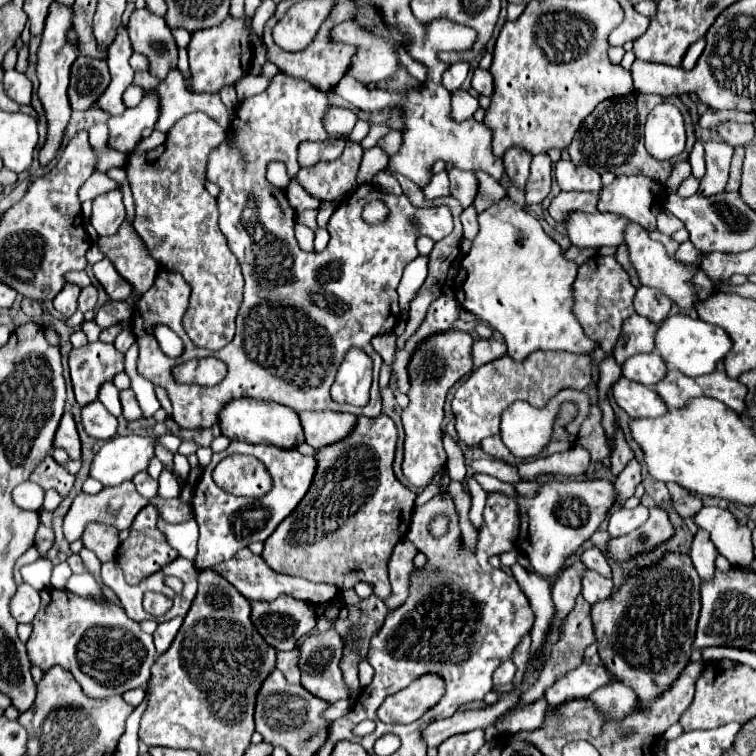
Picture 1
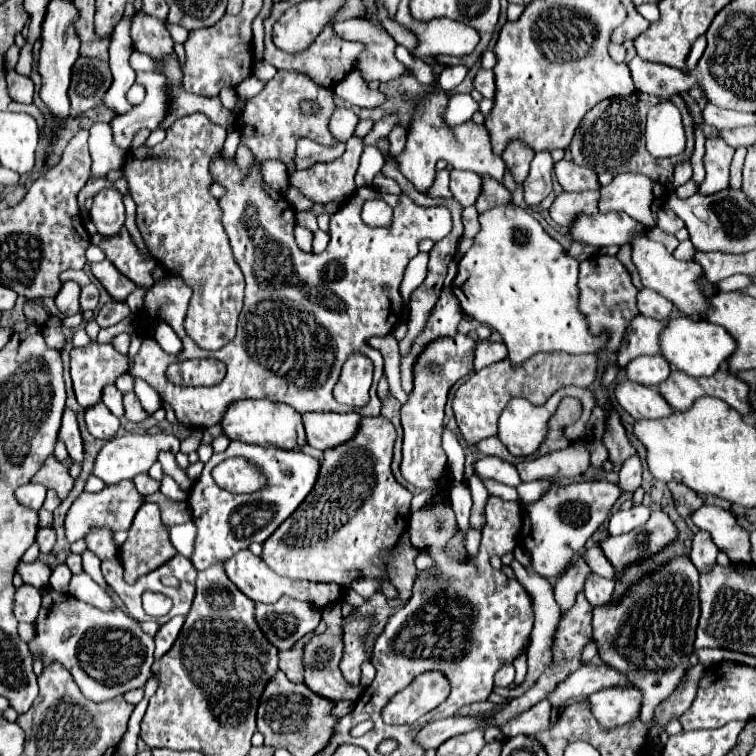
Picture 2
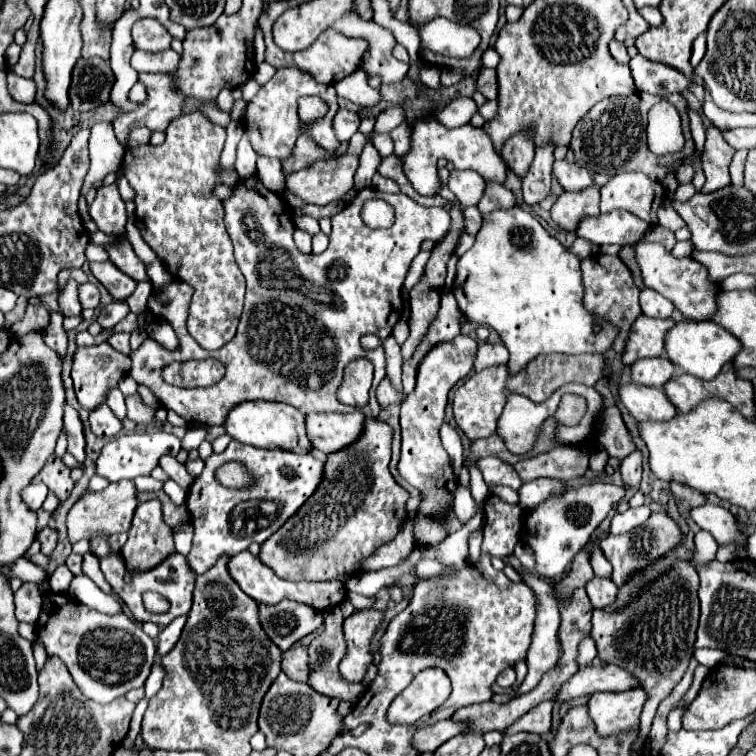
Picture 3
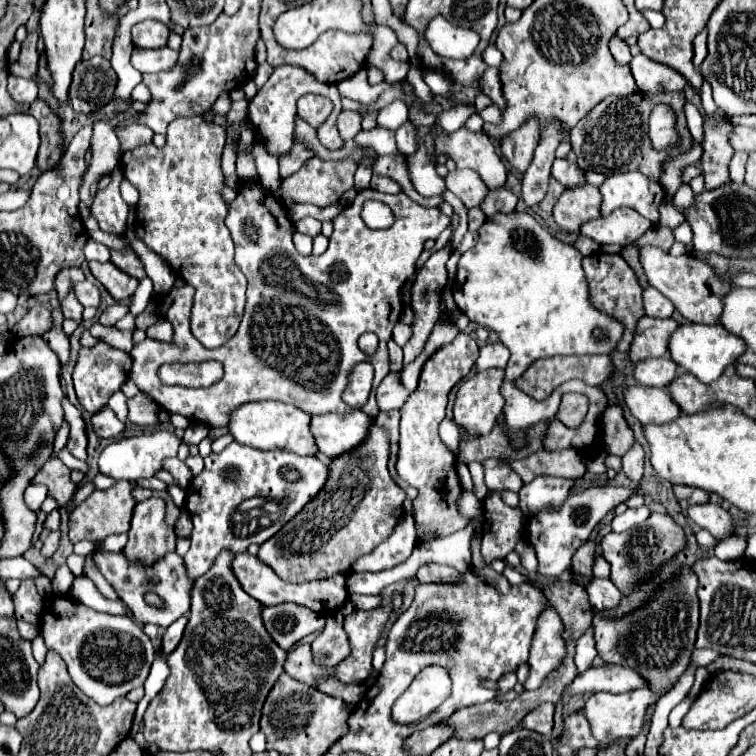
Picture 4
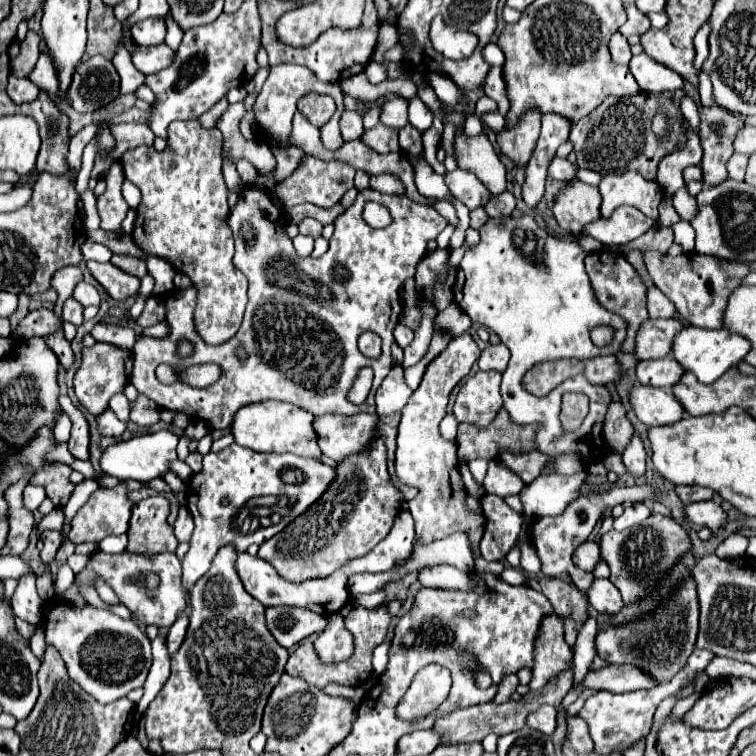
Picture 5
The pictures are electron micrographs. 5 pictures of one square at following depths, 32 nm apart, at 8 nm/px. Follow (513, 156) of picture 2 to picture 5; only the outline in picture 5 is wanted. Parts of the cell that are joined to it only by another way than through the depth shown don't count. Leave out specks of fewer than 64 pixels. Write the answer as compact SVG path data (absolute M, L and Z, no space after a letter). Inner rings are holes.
M530 112L528 116L524 116L524 120L520 120L516 128L512 128L512 132L500 132L500 136L496 136L496 142L504 156L508 156L518 168L526 168L536 148L538 134L540 116L536 116L536 112Z

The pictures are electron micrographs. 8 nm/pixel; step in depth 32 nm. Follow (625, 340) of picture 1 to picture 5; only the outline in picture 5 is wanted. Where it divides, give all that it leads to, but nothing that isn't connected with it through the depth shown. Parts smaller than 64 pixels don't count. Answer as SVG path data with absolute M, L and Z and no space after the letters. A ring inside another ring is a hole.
M644 320L636 334L636 360L650 360L650 358L664 358L672 352L672 336L680 332L684 324L680 320Z

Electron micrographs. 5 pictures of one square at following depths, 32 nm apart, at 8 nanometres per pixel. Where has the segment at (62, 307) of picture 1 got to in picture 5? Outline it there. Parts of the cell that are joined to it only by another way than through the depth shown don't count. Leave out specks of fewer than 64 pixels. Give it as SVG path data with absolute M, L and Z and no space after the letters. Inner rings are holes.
M70 296L66 302L64 302L64 312L62 312L62 318L80 326L82 324L82 304L78 300L74 300L74 296Z

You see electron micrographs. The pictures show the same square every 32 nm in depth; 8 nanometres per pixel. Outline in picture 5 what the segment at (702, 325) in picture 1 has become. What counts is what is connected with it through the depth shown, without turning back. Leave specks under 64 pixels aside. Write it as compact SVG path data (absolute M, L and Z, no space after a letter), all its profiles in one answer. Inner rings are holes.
M684 326L676 336L672 344L672 356L676 362L682 364L682 368L698 376L700 382L712 384L718 380L730 366L736 366L742 362L742 358L748 354L748 340L744 340L740 334L734 334L726 328L700 328L700 326Z

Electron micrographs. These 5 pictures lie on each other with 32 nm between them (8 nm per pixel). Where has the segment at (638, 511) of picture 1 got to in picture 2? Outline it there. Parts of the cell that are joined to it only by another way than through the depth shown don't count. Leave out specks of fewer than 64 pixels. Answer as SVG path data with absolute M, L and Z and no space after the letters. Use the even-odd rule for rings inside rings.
M634 506L630 510L616 510L612 516L610 516L610 522L608 522L608 532L610 536L618 536L618 534L626 534L638 526L642 526L650 516L650 508L646 506Z

